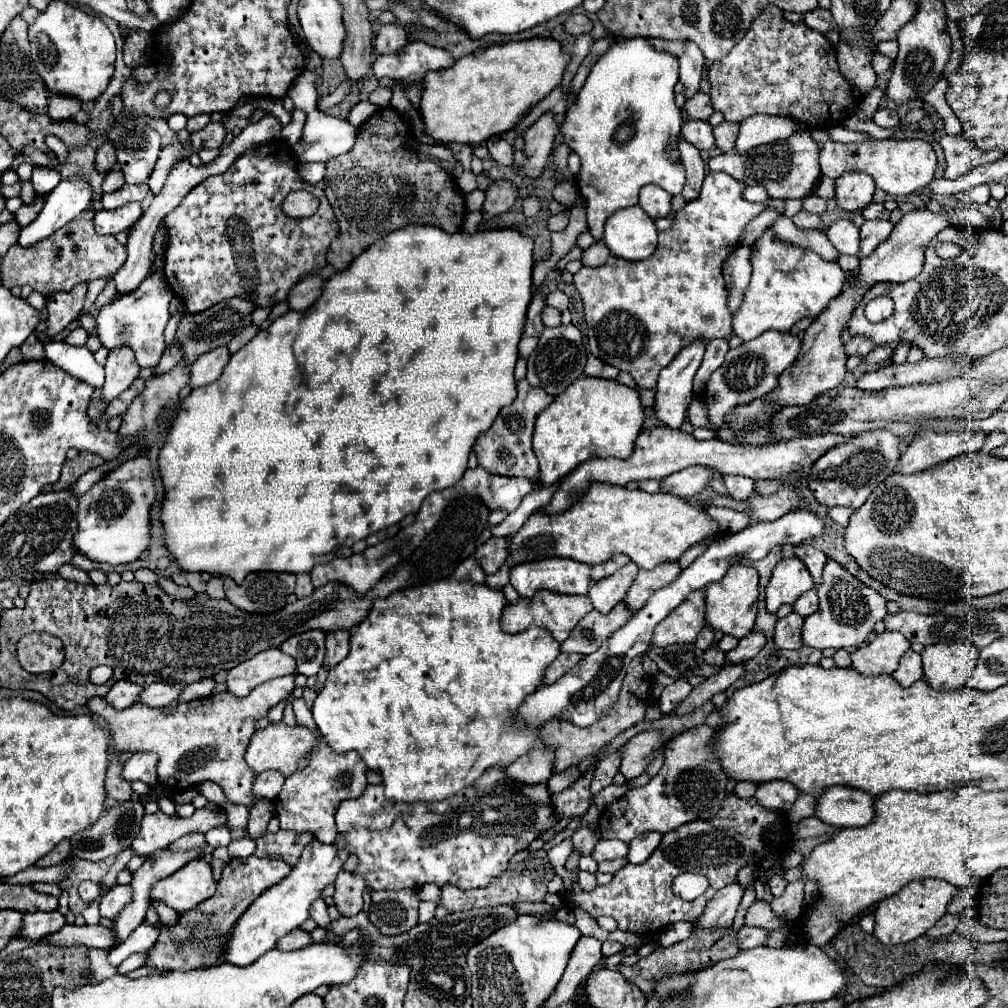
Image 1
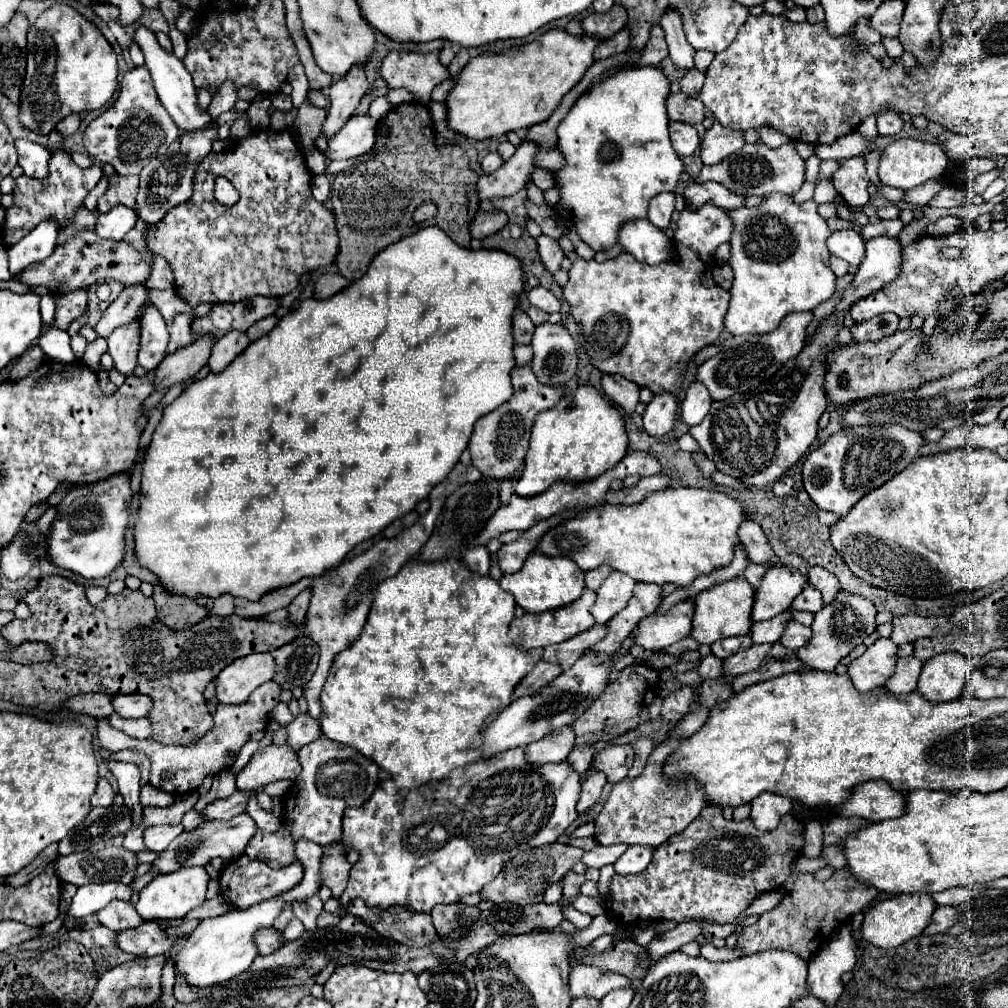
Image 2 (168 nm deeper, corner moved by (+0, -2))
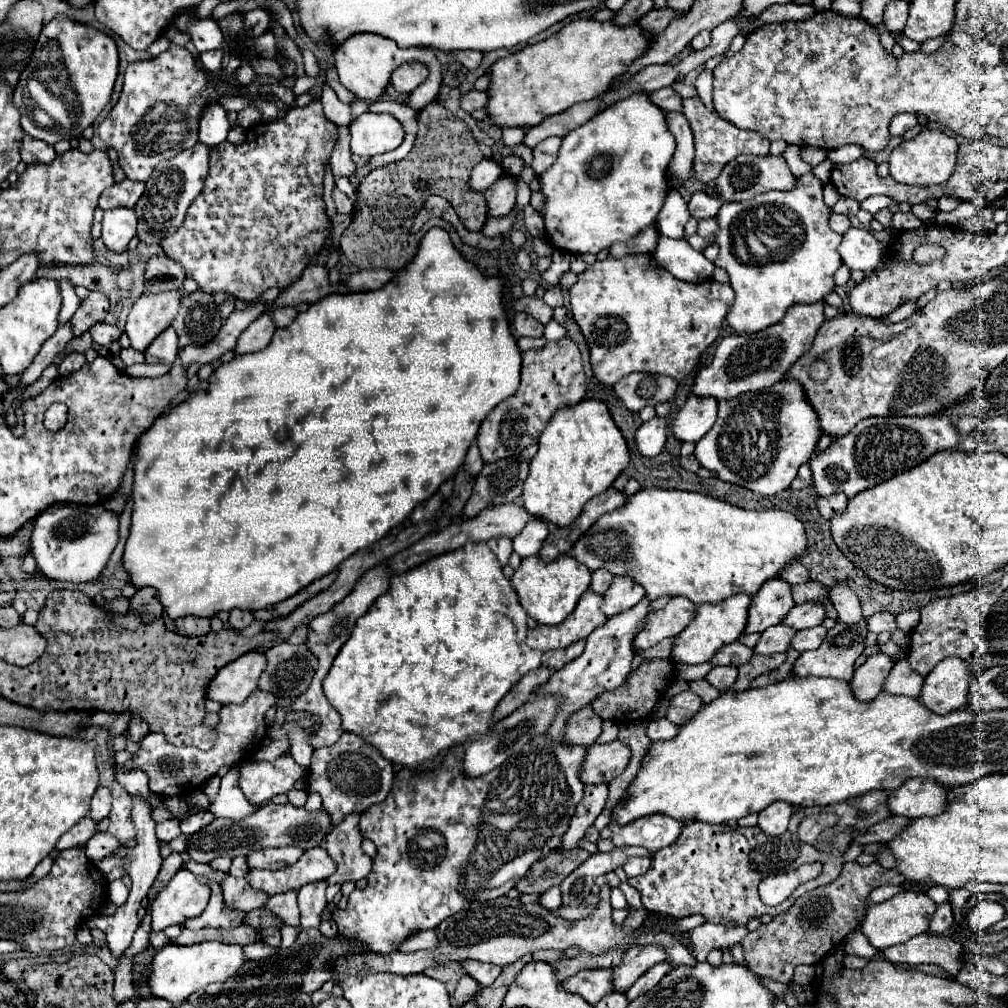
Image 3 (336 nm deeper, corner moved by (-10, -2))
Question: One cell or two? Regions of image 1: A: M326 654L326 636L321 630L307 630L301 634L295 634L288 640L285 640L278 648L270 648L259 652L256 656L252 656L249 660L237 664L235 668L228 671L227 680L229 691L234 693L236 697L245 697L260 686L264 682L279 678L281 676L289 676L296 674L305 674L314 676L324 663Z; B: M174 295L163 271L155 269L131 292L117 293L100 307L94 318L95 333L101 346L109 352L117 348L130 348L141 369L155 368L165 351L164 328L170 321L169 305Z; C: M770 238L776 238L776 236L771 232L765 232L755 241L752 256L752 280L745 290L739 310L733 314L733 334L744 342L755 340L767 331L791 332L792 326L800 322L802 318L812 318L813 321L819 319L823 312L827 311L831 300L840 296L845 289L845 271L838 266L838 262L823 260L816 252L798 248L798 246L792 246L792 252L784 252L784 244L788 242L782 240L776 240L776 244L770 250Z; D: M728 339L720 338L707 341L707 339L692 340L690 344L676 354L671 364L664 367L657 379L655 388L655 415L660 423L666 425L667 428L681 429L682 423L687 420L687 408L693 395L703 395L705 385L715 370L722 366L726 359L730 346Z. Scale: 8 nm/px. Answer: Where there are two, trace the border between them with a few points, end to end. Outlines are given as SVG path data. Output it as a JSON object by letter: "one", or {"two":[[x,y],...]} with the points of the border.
{"A":{"two":[[278,647],[295,661],[297,673]]},"B":"one","C":"one","D":{"two":[[708,342],[705,345],[702,361],[692,378],[692,391],[694,393]]}}

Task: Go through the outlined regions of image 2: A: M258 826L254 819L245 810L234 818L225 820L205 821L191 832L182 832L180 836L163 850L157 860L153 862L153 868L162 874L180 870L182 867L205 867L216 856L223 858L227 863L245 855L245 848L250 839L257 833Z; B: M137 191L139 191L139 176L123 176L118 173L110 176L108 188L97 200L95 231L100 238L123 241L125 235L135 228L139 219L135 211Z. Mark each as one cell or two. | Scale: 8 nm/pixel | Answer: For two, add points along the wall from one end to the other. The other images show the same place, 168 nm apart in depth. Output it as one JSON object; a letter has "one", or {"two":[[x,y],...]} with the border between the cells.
{"A":"one","B":{"two":[[134,209],[127,205],[118,204],[98,214]]}}

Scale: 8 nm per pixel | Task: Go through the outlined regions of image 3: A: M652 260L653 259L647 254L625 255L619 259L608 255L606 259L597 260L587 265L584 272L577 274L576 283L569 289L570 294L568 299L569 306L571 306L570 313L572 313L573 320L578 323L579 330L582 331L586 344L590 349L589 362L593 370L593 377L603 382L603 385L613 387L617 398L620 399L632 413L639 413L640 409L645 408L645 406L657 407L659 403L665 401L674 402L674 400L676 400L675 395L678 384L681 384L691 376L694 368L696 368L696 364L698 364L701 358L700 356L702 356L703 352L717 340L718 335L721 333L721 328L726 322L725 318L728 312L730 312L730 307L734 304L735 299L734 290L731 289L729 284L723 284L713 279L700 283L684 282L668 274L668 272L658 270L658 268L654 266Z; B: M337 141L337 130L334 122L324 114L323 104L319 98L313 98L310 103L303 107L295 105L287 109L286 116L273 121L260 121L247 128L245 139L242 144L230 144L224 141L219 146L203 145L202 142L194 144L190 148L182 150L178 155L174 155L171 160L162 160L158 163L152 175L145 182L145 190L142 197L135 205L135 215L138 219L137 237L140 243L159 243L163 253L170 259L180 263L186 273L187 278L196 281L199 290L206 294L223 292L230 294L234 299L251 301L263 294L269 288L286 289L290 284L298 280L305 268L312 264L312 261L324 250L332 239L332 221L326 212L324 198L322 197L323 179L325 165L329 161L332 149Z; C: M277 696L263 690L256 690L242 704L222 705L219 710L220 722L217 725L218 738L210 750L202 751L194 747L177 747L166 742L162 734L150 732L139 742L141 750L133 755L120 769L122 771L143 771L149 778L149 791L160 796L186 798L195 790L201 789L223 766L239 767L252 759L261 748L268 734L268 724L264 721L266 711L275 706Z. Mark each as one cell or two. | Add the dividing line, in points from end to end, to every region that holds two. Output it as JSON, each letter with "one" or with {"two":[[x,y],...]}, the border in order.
{"A":{"two":[[677,384],[671,377],[663,374],[637,371],[628,373],[613,386]]},"B":{"two":[[211,147],[208,157],[208,171],[201,191],[187,209],[178,227],[159,243]]},"C":"one"}

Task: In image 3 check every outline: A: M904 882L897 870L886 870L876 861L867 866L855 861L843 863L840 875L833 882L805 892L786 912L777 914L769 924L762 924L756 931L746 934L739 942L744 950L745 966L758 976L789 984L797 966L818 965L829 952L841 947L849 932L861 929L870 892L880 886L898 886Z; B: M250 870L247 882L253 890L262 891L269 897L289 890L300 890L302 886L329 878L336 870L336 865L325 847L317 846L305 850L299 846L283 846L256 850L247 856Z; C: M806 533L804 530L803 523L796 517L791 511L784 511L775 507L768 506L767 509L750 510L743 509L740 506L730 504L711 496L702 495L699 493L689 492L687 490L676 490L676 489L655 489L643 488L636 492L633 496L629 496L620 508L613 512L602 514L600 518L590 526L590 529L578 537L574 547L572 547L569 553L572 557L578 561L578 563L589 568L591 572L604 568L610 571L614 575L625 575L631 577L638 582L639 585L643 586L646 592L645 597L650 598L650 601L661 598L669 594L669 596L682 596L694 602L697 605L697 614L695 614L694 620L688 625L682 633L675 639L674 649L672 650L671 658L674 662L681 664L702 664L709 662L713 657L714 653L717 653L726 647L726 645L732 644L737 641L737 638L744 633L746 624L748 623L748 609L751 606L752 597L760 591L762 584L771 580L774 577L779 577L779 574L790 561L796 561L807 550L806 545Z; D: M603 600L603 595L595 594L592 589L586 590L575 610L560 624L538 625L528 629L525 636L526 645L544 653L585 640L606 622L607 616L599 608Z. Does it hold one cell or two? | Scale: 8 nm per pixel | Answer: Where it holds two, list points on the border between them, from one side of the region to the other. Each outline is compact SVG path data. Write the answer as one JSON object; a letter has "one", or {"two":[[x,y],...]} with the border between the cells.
{"A":"one","B":{"two":[[305,851],[293,863],[281,868],[259,869],[254,867],[250,869]]},"C":{"two":[[751,597],[747,593],[739,592],[724,600],[714,603],[706,601],[697,605]]},"D":"one"}

